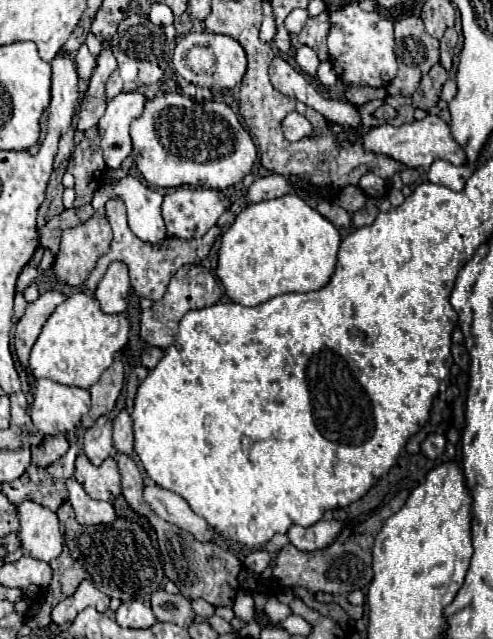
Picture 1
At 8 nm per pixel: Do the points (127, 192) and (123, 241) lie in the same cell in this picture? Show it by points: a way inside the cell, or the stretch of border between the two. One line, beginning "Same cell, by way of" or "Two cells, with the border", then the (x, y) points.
Two cells, with the border (105, 206), (110, 200), (121, 200), (121, 203), (124, 203), (125, 211), (127, 211), (127, 221), (130, 230), (140, 240), (152, 244), (163, 241)

